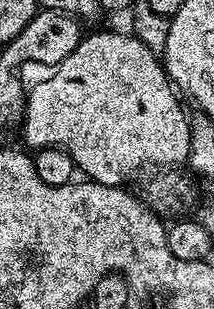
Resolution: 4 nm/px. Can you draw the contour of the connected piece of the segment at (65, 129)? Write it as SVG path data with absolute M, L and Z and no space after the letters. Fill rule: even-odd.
M114 30L87 33L77 48L47 74L50 74L47 78L30 86L26 95L27 147L67 150L75 167L81 173L83 170L89 181L105 186L125 187L126 181L145 166L174 168L177 162L189 159L190 118L182 111L183 99L167 76L159 55L133 33L117 34Z

